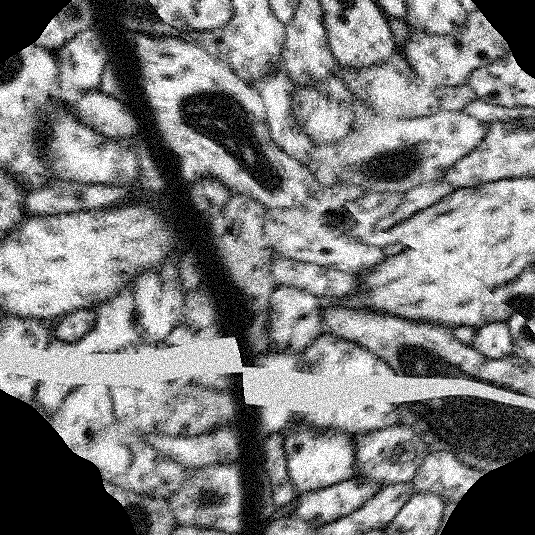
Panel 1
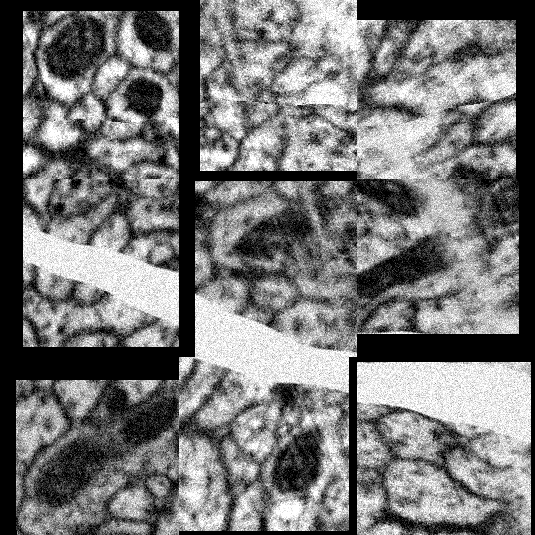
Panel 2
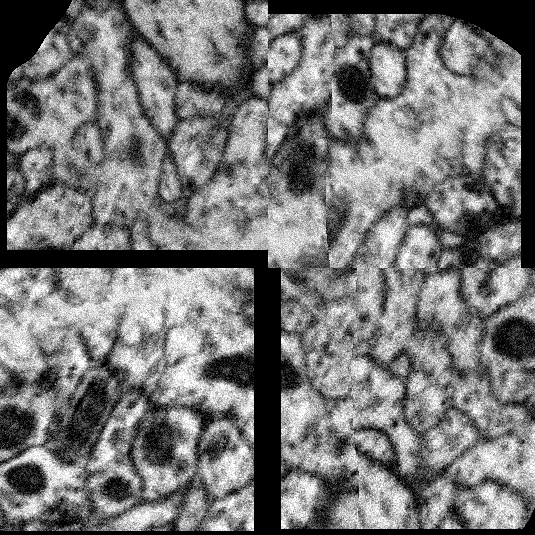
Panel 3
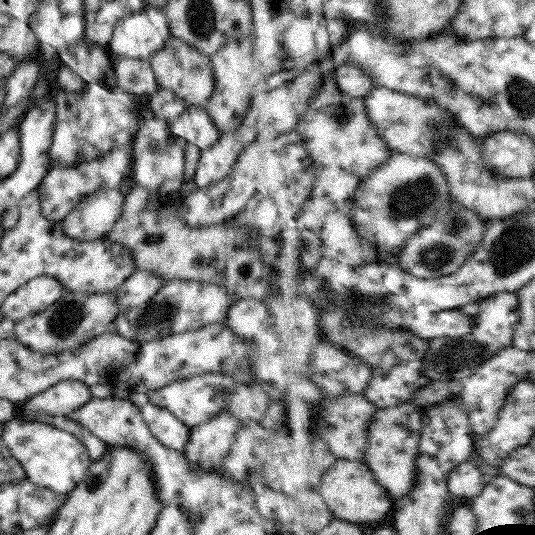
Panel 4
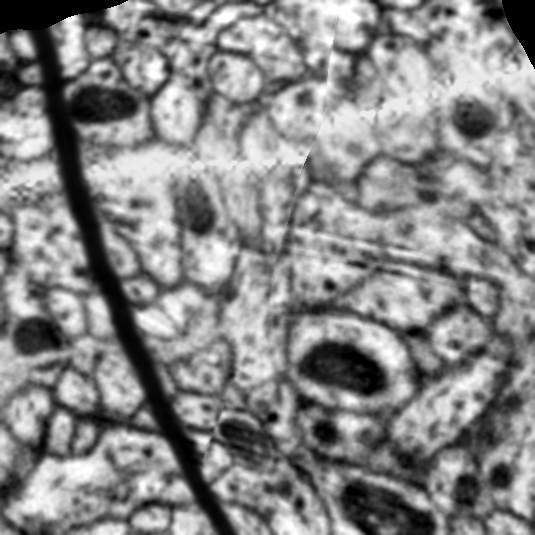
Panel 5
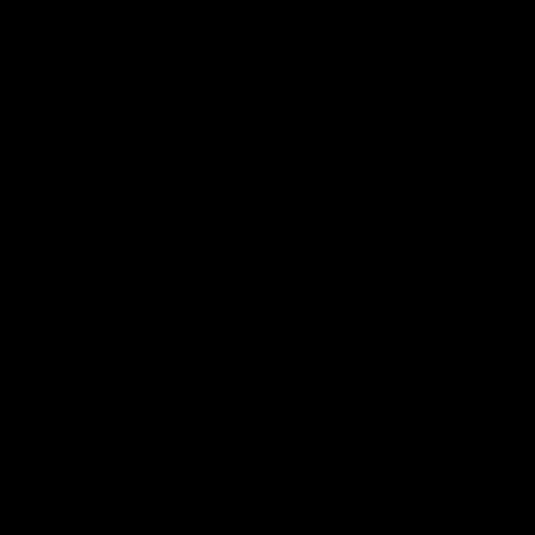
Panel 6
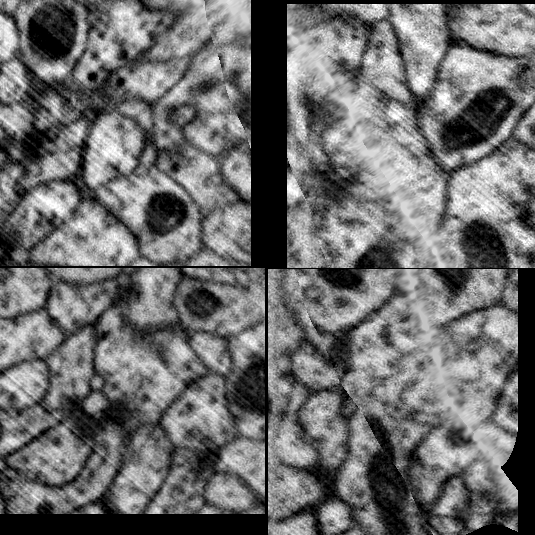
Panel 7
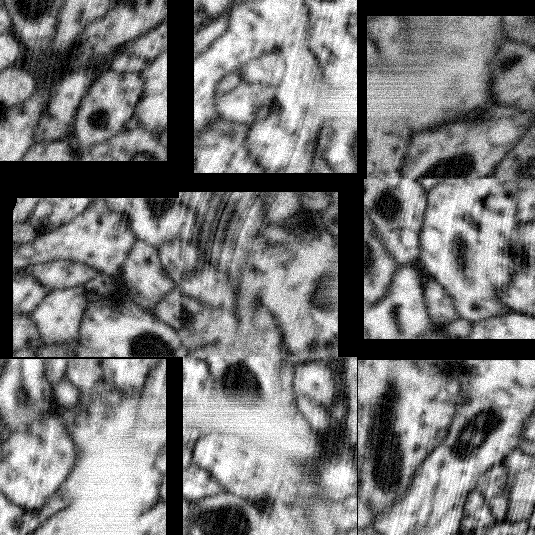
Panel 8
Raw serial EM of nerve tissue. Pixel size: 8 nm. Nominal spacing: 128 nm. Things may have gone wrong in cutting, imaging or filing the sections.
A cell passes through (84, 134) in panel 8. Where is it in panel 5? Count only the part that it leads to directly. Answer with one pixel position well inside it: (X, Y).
(304, 107)

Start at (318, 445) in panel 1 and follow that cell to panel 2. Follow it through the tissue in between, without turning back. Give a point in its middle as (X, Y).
(119, 311)

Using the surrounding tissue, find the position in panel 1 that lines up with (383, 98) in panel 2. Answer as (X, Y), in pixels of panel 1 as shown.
(69, 193)

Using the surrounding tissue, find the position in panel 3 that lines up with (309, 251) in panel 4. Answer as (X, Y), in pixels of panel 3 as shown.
(294, 319)

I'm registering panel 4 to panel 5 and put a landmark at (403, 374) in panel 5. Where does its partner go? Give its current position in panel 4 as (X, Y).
(397, 173)

